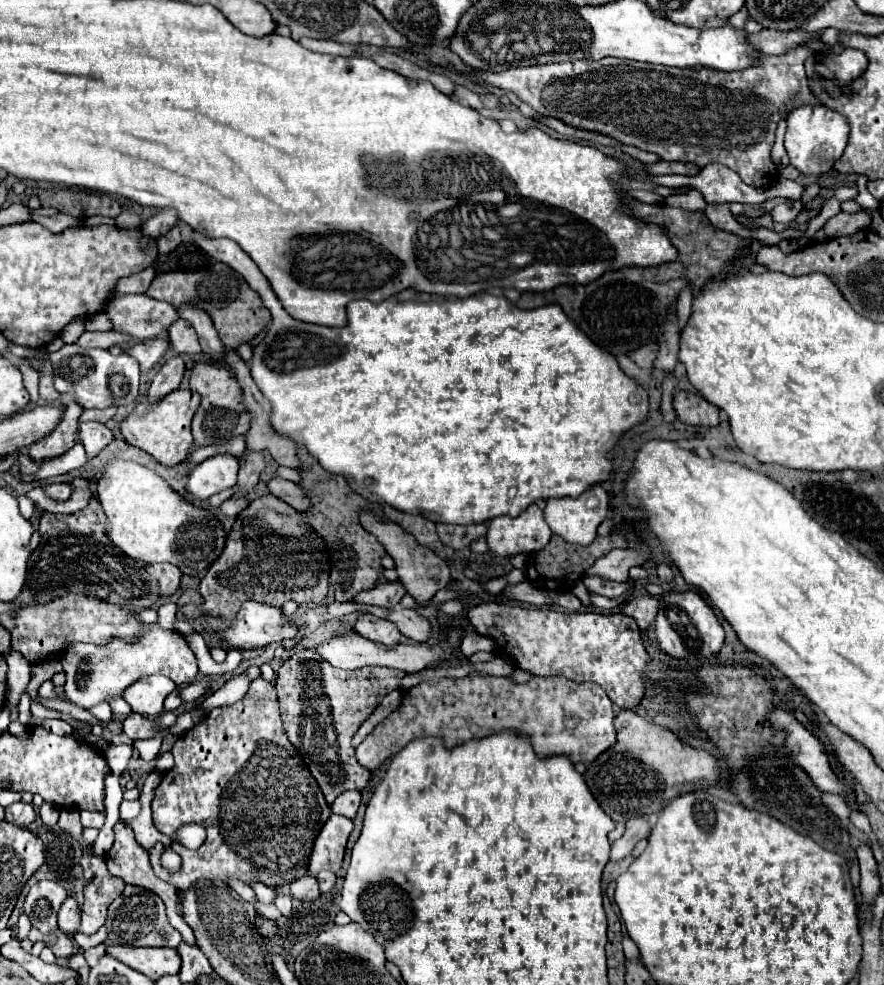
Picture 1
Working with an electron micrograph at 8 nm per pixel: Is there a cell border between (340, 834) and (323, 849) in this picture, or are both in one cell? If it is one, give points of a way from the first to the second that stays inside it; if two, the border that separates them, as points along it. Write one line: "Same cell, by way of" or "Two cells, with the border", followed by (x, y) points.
Same cell, by way of (320, 844)

